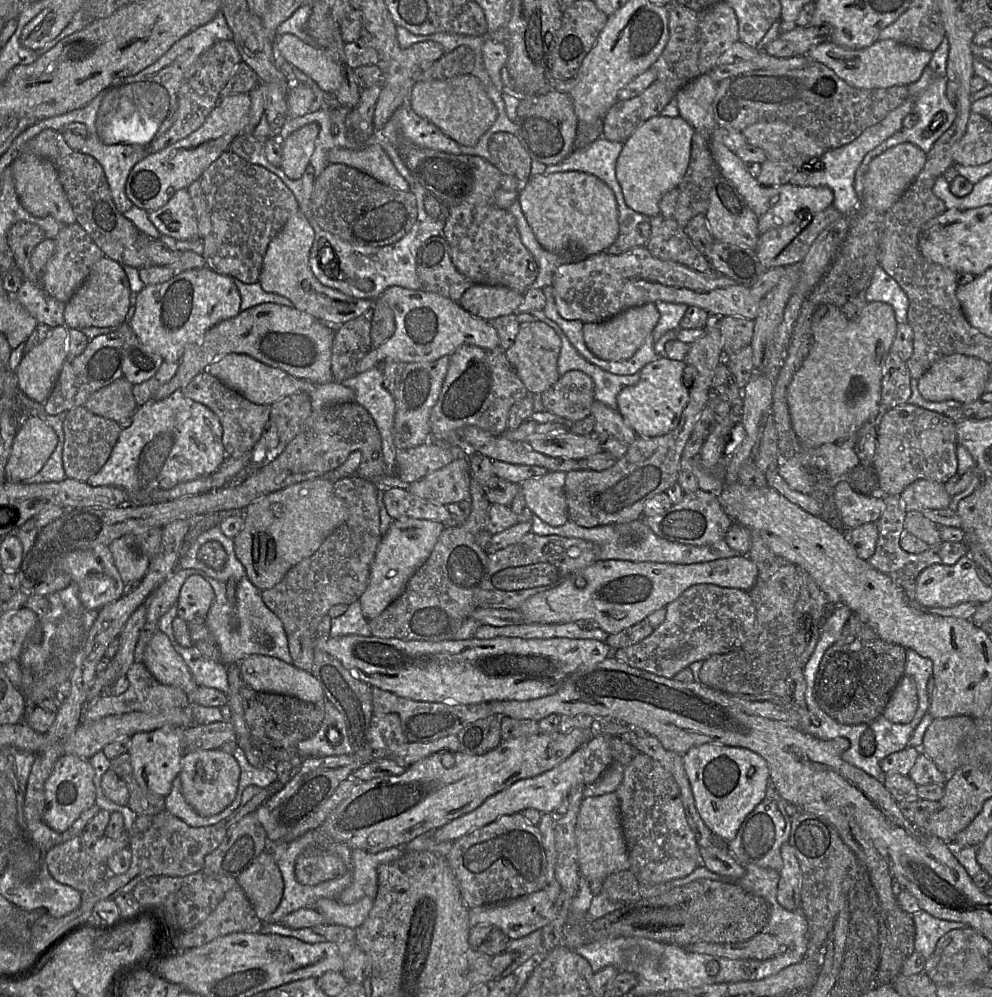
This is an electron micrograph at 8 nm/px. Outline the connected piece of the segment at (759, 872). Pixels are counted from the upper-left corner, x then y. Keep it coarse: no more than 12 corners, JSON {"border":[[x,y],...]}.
{"border":[[748,865],[736,881],[744,890],[774,904],[778,870]]}

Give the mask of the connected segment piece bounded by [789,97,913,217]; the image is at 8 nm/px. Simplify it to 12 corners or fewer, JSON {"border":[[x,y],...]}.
{"border":[[908,97],[852,142],[828,149],[789,183],[828,187],[833,207],[859,209],[856,170],[867,153],[903,128]]}

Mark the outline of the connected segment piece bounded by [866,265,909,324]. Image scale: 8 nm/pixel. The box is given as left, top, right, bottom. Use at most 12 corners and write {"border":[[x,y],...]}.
{"border":[[878,265],[867,302],[891,305],[898,324],[907,323],[909,299]]}

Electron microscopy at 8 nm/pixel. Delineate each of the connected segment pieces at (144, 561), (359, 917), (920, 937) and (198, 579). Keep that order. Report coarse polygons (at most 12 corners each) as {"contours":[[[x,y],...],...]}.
{"contours":[[[131,535],[109,547],[126,586],[145,576],[150,560]],[[319,898],[314,909],[329,924],[356,929],[374,899],[353,904]],[[913,914],[915,951],[928,959],[939,939],[962,922]],[[201,575],[182,585],[177,615],[206,617],[214,590]]]}

